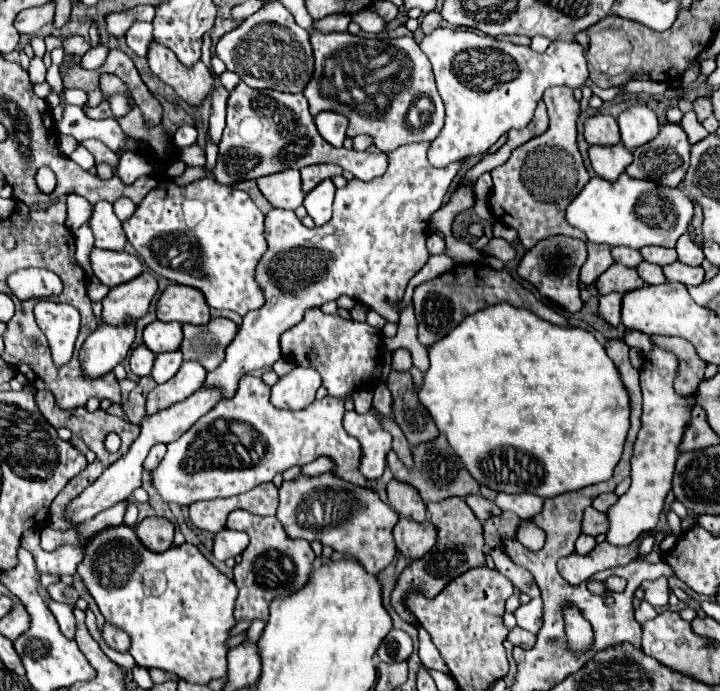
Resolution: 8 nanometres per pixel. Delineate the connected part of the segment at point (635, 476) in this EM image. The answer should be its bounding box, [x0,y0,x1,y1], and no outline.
[606,346,694,546]

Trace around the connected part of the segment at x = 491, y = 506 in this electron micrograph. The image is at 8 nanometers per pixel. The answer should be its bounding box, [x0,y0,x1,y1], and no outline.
[466,494,502,522]

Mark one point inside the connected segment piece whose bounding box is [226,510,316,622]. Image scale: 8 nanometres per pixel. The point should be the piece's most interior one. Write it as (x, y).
(274, 565)

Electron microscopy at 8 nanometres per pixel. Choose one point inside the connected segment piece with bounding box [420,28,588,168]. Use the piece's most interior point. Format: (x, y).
(488, 86)

